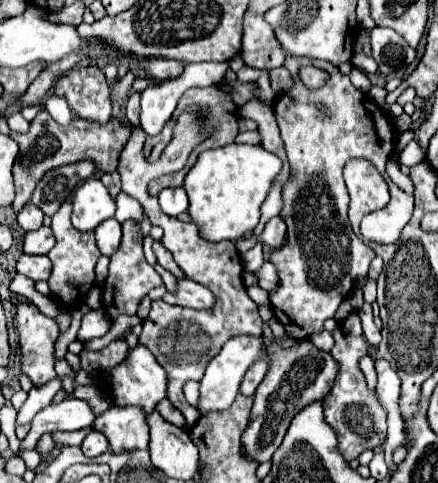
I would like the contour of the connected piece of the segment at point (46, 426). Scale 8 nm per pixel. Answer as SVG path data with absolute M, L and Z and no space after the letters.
M65 399L61 403L51 403L43 407L31 421L31 431L23 439L23 449L35 447L39 437L43 433L53 431L79 431L85 427L91 427L95 421L95 415L91 407L81 399Z

